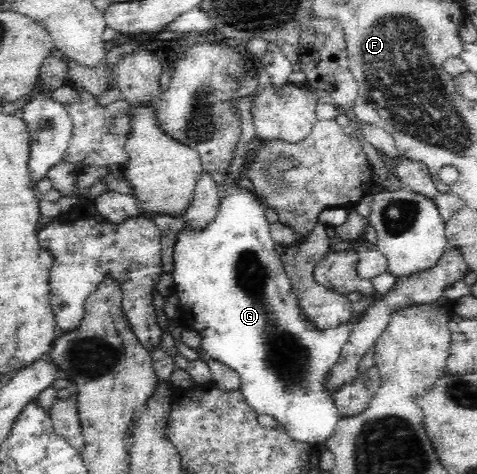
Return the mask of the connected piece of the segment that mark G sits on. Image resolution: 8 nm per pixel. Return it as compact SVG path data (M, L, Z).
M233 184L228 190L227 199L220 203L216 217L212 220L212 223L209 223L206 231L202 231L202 233L192 233L189 229L185 229L185 227L180 231L173 251L173 291L178 295L181 305L188 307L188 309L192 311L192 317L194 319L193 329L197 330L200 334L200 347L202 351L240 372L240 376L242 376L241 391L244 392L248 404L252 405L259 415L262 415L262 413L272 415L283 426L283 430L296 439L297 442L308 443L317 448L334 434L337 424L341 419L338 415L338 410L336 410L336 406L334 406L332 402L331 393L324 392L321 379L323 375L329 371L336 359L338 359L342 346L350 337L358 321L360 321L360 317L362 317L368 307L372 305L373 296L365 293L358 295L358 297L352 301L352 311L350 311L348 317L340 320L336 327L324 330L316 329L302 313L298 298L294 293L290 281L290 276L288 276L286 268L281 262L280 254L274 250L274 239L270 237L269 223L266 221L264 214L266 209L260 205L260 202L254 198L254 195L252 195L248 189L238 188L236 184Z

